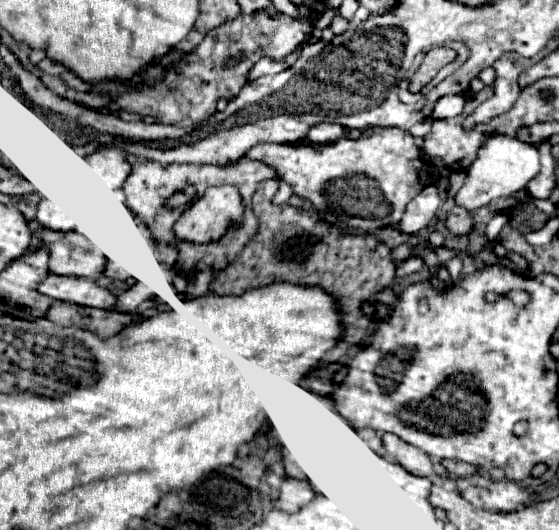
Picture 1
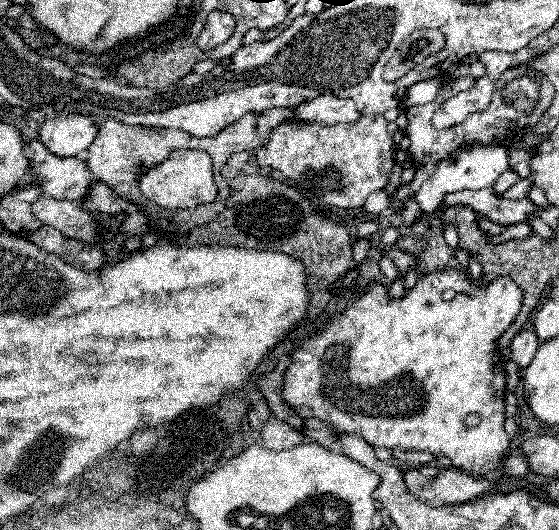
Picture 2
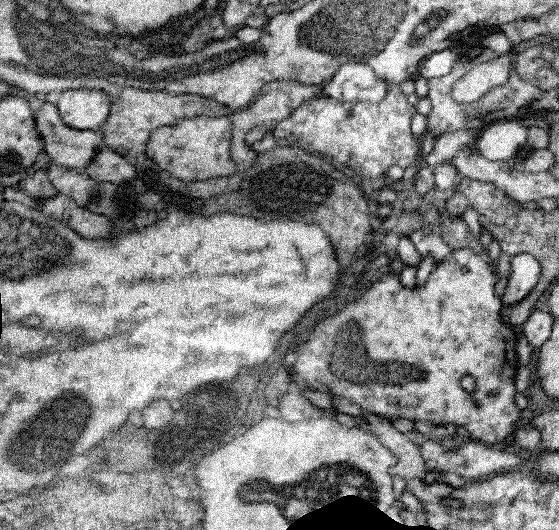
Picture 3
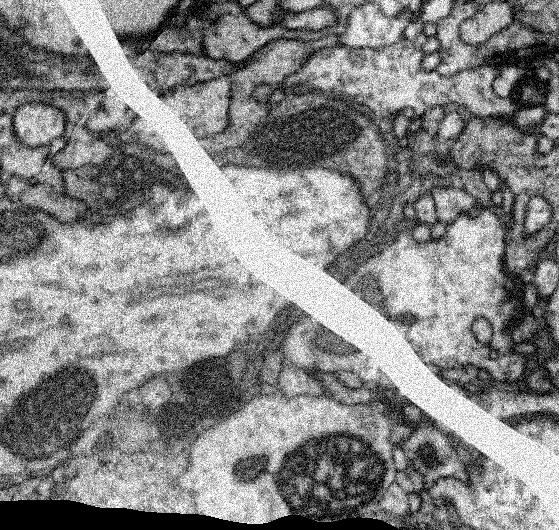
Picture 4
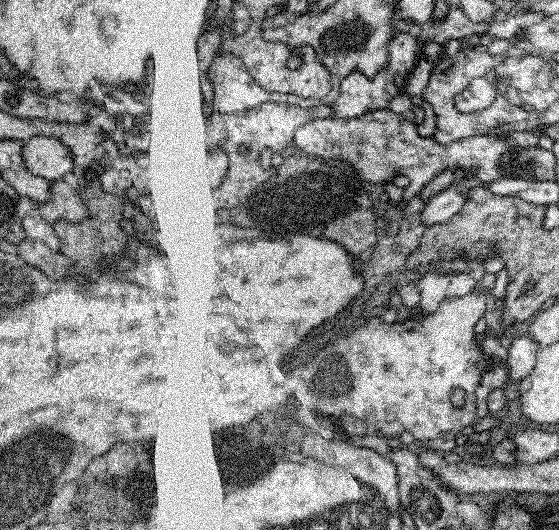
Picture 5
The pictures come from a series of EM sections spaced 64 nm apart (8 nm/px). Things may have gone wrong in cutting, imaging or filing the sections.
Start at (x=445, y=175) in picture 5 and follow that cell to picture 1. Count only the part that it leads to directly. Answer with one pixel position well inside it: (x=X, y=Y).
(x=458, y=221)

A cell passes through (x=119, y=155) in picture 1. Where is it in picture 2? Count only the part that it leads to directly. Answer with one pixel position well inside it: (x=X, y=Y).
(x=70, y=135)

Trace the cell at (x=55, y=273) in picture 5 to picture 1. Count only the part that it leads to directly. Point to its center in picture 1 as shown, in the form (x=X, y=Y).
(x=107, y=323)

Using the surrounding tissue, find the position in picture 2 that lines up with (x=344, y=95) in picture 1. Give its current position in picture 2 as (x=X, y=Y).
(x=326, y=70)

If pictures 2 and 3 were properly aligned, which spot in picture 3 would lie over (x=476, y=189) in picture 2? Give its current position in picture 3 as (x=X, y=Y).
(x=494, y=162)

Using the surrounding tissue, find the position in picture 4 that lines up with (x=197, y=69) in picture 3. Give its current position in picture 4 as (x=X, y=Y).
(x=191, y=32)

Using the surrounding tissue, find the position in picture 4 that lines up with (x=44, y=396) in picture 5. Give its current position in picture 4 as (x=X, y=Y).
(x=62, y=333)

